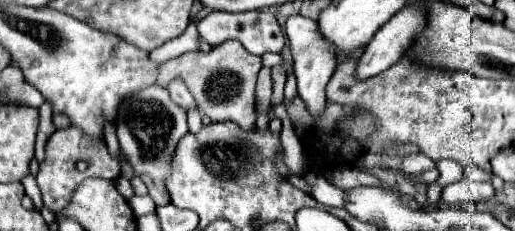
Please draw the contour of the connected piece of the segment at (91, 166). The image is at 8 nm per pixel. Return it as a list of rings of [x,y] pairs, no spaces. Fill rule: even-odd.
[[[68,127],[68,129],[60,129],[54,131],[54,135],[48,139],[46,143],[46,155],[44,161],[40,163],[40,171],[36,175],[38,185],[42,189],[42,199],[44,205],[50,211],[60,211],[68,205],[68,201],[72,199],[72,193],[76,191],[76,187],[82,183],[82,179],[86,177],[104,177],[104,179],[116,179],[120,175],[120,161],[124,159],[124,155],[114,157],[108,153],[108,147],[104,143],[104,139],[90,139],[88,135],[84,135],[84,131],[78,131],[76,127]],[[78,161],[86,161],[88,169],[84,173],[76,171],[76,163]]]

